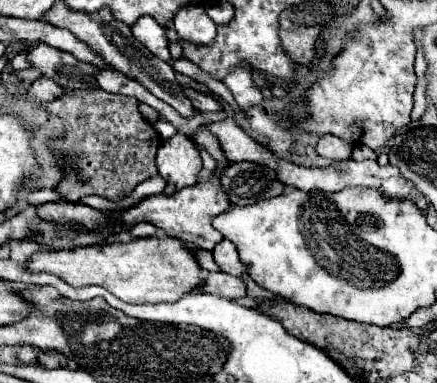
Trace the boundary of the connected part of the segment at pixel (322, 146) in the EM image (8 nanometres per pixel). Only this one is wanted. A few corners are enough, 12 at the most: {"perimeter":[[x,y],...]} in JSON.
{"perimeter":[[323,136],[317,152],[331,160],[351,158],[351,144]]}

